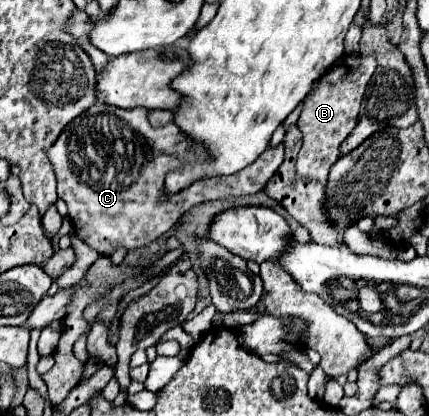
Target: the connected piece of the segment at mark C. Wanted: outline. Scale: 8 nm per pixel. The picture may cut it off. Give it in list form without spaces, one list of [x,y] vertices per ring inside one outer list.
[[[96,102],[90,106],[84,114],[74,118],[74,122],[66,124],[66,128],[60,132],[58,140],[48,148],[48,158],[54,168],[56,180],[58,180],[58,198],[62,198],[68,206],[68,218],[76,236],[84,240],[88,246],[98,250],[100,254],[108,256],[112,250],[124,246],[124,248],[140,248],[154,240],[158,240],[162,234],[166,234],[178,218],[188,212],[192,206],[208,200],[218,200],[226,196],[250,196],[264,188],[264,184],[272,178],[276,168],[284,160],[282,144],[278,148],[268,148],[252,166],[246,170],[240,170],[232,176],[218,176],[218,178],[206,178],[194,182],[190,188],[166,196],[164,194],[164,178],[170,170],[176,170],[178,166],[184,166],[188,162],[206,160],[206,150],[202,146],[192,144],[186,136],[180,136],[178,126],[174,122],[166,126],[152,126],[146,118],[146,110],[118,110],[116,106],[106,106],[104,102]]]

